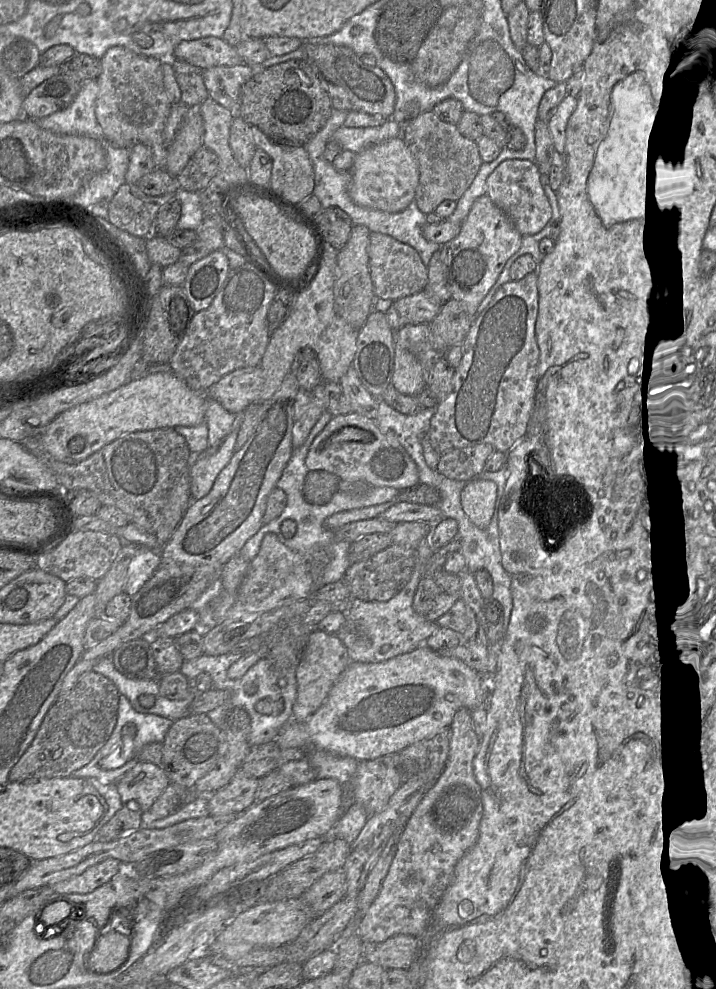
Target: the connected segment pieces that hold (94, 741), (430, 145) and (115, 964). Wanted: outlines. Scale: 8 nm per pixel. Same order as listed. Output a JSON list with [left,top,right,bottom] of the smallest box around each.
[[8,671,120,782],[400,111,483,213],[86,932,130,973]]

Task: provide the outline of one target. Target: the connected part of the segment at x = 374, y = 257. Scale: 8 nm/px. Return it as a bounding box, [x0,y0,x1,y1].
[369,232,428,300]

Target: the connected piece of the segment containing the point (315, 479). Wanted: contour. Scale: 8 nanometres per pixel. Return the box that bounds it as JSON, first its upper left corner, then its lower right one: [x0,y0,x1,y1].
[303,470,340,505]

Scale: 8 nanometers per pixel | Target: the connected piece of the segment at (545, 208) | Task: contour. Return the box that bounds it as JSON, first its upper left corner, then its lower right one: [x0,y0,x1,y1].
[486,159,552,235]

